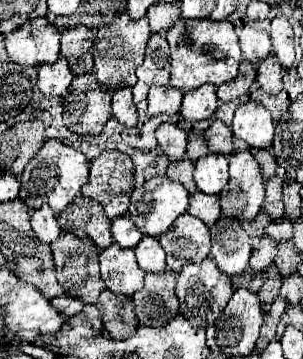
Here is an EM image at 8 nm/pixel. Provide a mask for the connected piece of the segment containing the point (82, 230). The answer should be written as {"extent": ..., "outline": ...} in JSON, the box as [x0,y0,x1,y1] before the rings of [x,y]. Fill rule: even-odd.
{"extent":[57,195,113,249],"outline":[[[83,195],[75,197],[69,207],[65,207],[57,221],[63,233],[71,233],[79,239],[89,237],[97,249],[105,249],[113,243],[111,221],[105,217],[101,205],[91,203],[91,199],[83,199]]]}

